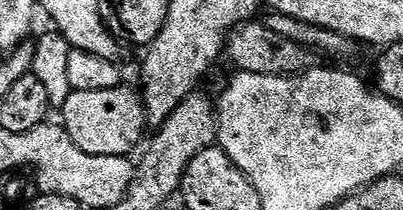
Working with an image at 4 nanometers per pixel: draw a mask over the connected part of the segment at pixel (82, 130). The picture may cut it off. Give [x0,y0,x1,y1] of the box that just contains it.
[60,86,148,158]

